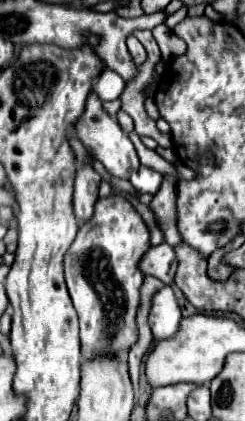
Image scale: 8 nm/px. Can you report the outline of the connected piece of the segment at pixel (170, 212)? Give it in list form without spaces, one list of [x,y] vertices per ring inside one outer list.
[[[162,181],[158,193],[154,195],[152,203],[150,203],[152,211],[158,215],[160,219],[160,227],[164,231],[164,237],[166,237],[166,243],[170,247],[176,247],[176,245],[182,245],[184,239],[180,237],[180,231],[178,231],[178,225],[176,225],[176,217],[178,217],[178,209],[176,209],[176,185],[170,183],[170,181]]]

